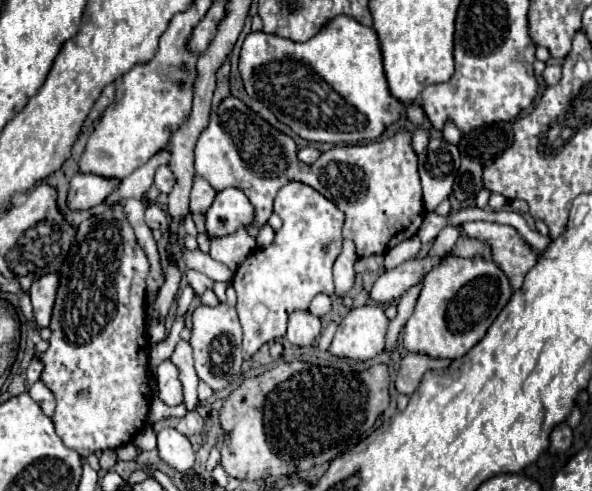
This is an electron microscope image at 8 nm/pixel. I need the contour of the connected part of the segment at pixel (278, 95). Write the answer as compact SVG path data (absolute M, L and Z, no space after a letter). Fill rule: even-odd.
M348 16L332 20L332 24L324 28L324 32L318 32L312 40L304 44L296 44L292 40L272 36L266 32L250 32L242 44L238 68L246 92L264 102L298 136L310 142L356 144L360 140L376 140L390 124L398 122L400 118L408 118L416 126L420 126L426 118L424 108L420 104L414 102L406 104L400 102L396 96L392 96L384 74L380 40L374 28L368 28Z

